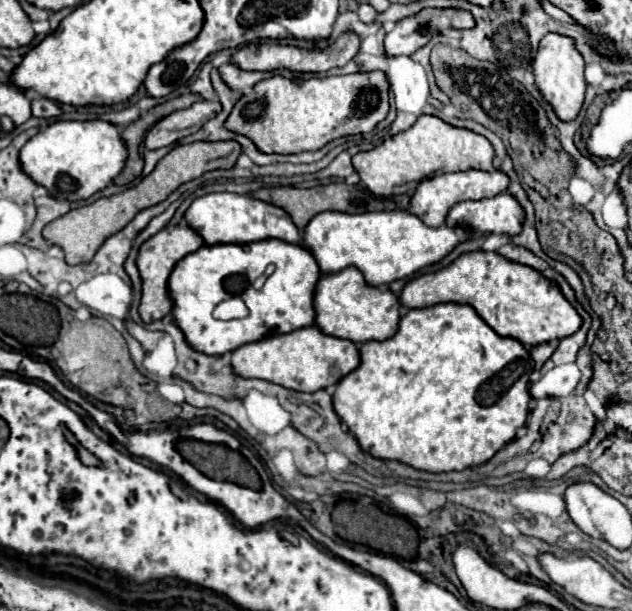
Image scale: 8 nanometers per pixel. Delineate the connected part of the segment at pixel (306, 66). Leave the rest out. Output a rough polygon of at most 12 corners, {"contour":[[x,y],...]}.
{"contour":[[356,32],[326,48],[250,42],[234,54],[242,70],[326,72],[360,50]]}

